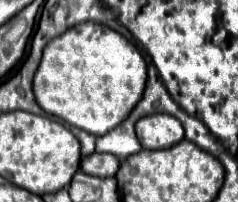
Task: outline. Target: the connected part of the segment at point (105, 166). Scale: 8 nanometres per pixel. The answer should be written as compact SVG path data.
M94 153L92 157L82 159L82 171L98 177L114 177L120 169L120 159L106 153Z

